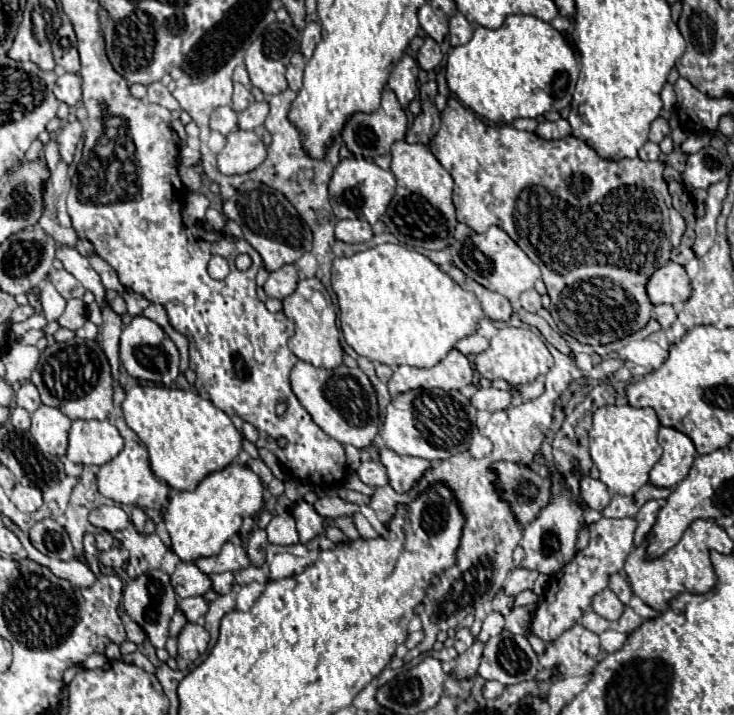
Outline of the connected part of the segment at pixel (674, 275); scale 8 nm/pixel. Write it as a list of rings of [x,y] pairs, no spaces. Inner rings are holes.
[[[673,261],[657,269],[647,283],[647,295],[653,305],[659,305],[659,303],[681,305],[689,299],[689,293],[691,293],[689,277],[685,269]]]

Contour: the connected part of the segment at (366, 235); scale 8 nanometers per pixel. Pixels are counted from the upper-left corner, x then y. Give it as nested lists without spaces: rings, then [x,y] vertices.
[[[343,219],[335,225],[335,237],[343,243],[367,243],[371,241],[371,225],[363,219]]]

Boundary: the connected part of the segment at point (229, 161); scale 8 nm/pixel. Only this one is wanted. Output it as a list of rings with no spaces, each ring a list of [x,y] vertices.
[[[235,129],[227,135],[223,151],[217,155],[217,167],[223,175],[249,173],[263,163],[267,149],[253,131]]]

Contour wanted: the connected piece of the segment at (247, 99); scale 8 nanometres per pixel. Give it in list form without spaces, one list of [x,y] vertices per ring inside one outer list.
[[[235,83],[235,91],[233,91],[233,109],[235,113],[241,113],[243,109],[247,109],[247,105],[253,101],[249,89],[241,83]]]

